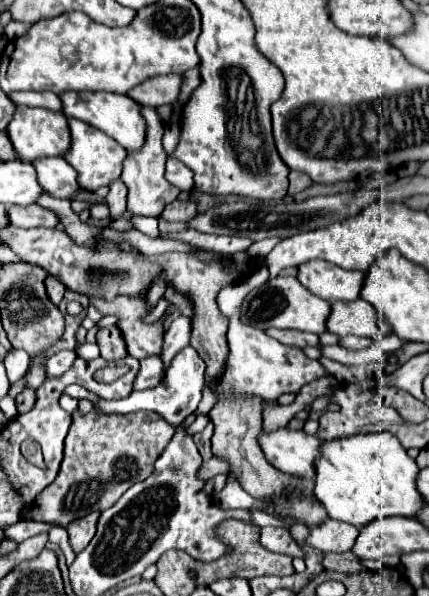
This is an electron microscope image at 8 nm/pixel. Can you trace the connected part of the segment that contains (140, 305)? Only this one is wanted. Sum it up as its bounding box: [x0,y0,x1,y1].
[88,292,168,358]

